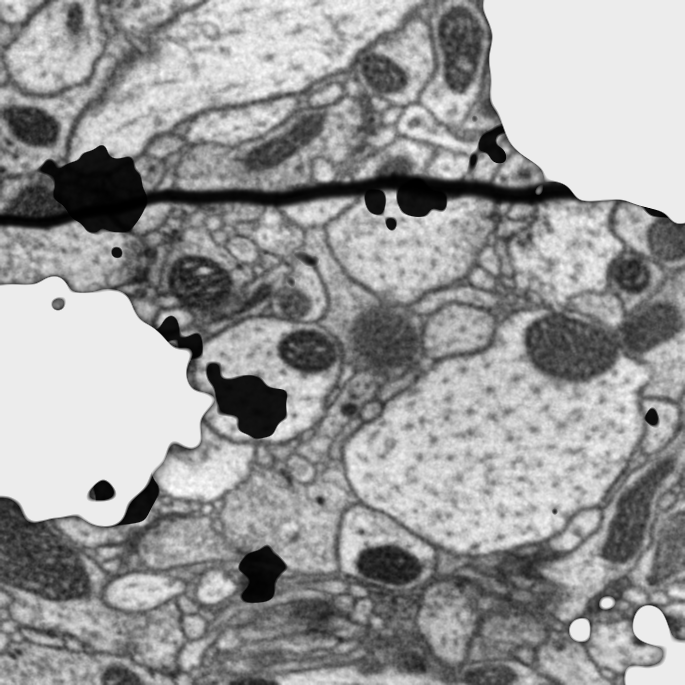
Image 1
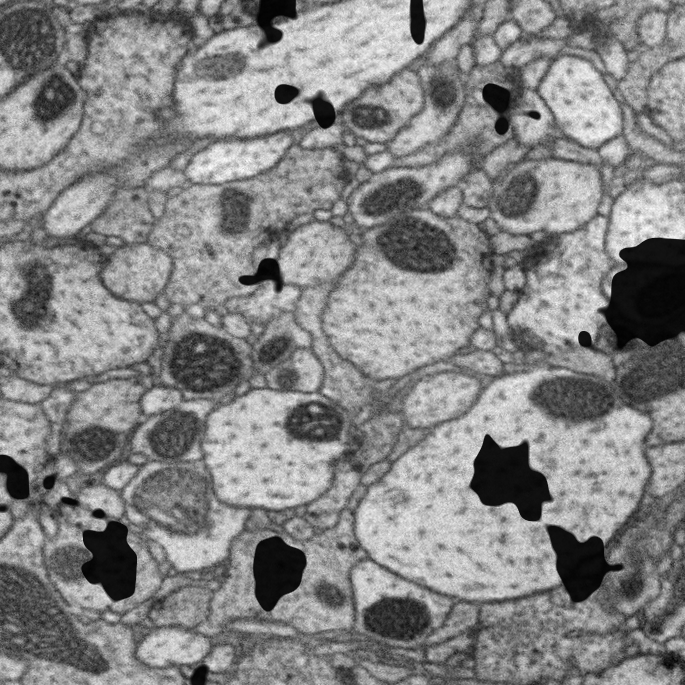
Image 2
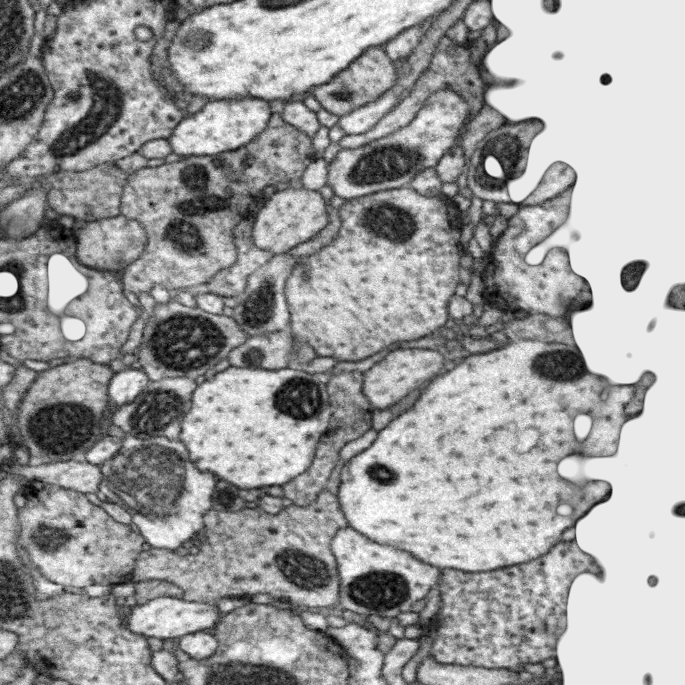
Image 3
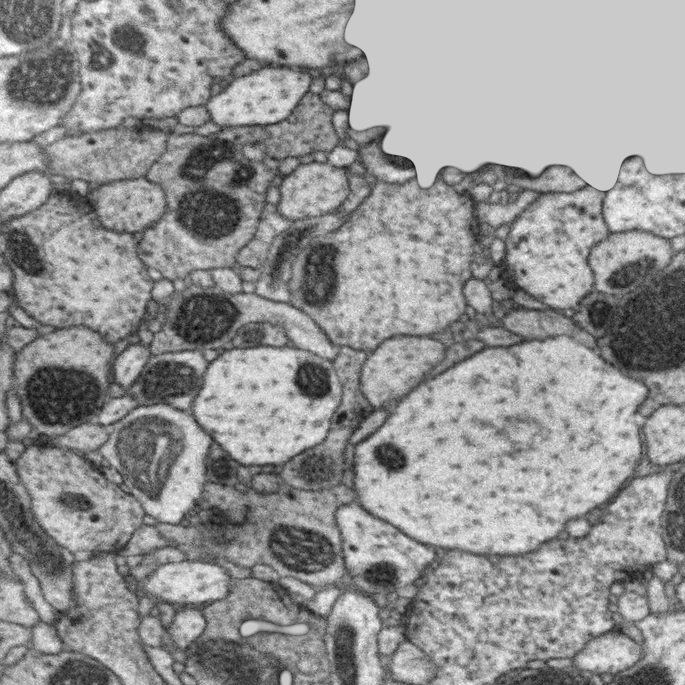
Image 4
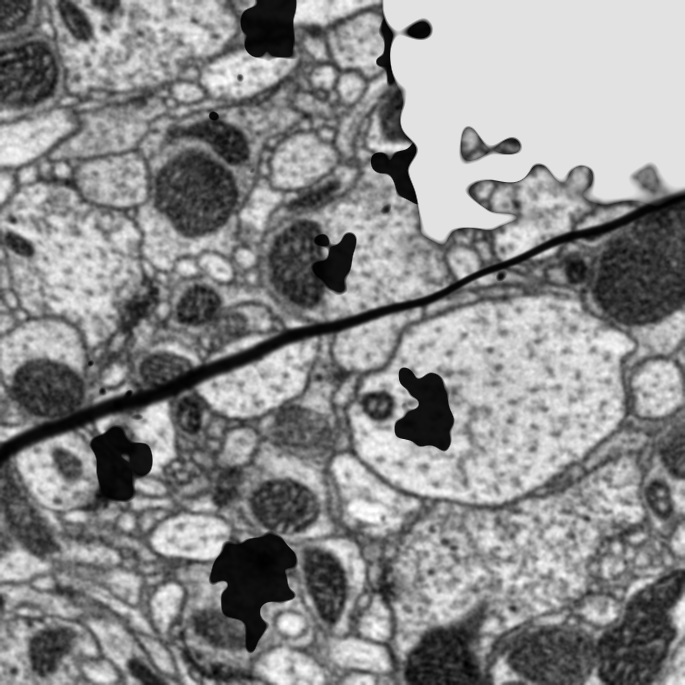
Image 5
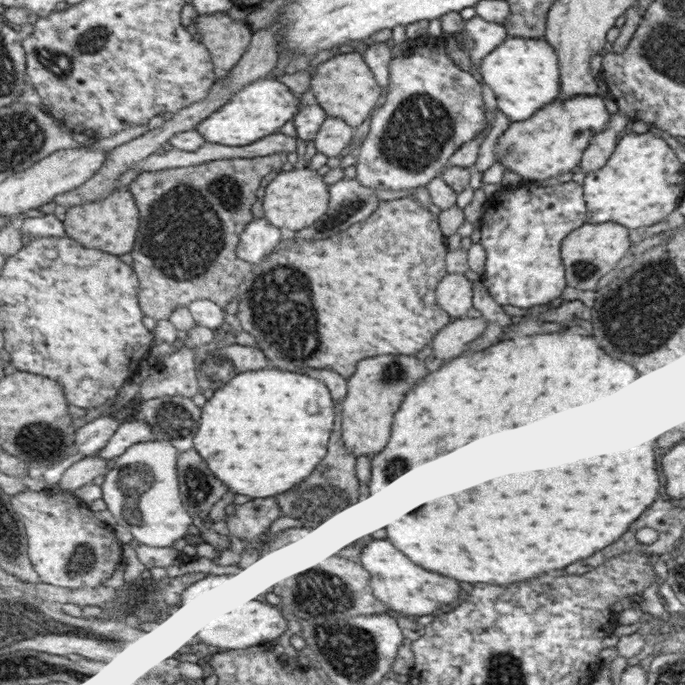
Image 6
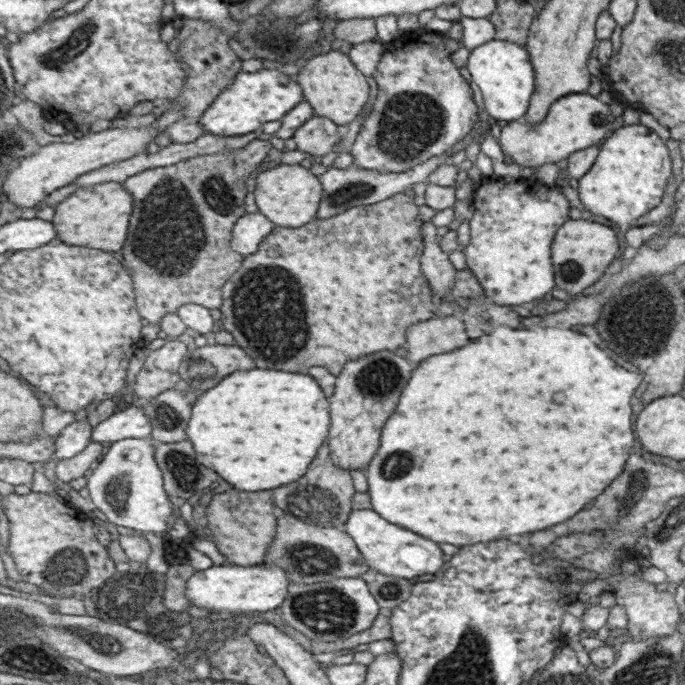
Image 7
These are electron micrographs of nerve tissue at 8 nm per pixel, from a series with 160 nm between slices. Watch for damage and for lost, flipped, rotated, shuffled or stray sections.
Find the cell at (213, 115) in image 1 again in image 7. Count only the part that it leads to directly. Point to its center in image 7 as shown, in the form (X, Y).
(255, 97)

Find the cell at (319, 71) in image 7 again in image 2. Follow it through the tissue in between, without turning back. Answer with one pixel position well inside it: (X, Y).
(378, 116)

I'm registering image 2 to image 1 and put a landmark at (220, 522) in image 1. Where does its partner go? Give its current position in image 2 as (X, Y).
(228, 588)

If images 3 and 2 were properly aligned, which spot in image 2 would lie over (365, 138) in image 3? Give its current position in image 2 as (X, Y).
(390, 163)

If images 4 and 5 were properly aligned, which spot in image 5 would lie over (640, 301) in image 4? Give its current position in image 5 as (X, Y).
(622, 255)

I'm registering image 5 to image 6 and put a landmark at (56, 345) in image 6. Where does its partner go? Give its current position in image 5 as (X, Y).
(57, 291)

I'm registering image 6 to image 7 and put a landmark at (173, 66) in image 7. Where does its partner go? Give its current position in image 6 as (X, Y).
(183, 71)

